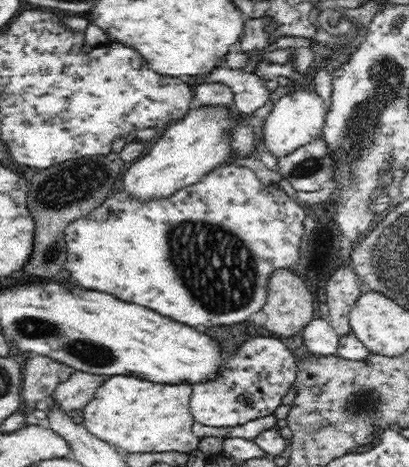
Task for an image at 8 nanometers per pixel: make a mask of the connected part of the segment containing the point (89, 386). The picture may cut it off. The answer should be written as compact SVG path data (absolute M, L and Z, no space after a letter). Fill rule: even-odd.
M74 371L69 379L57 385L51 398L56 401L65 413L81 411L98 390L107 377L91 375L81 371Z

